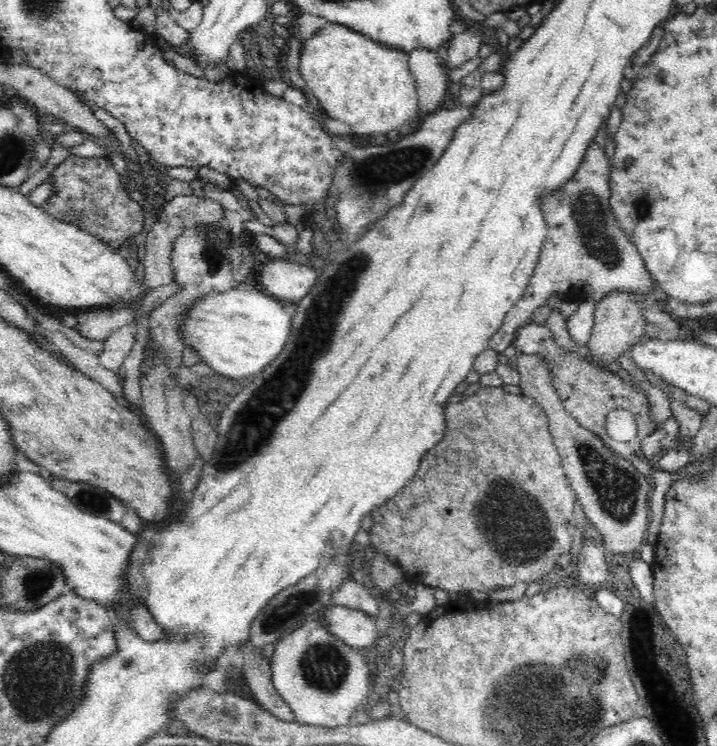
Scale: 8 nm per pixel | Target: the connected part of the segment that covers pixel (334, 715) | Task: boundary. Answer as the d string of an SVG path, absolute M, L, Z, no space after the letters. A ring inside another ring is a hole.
M320 615L306 621L301 627L294 629L288 636L282 637L276 642L270 658L270 667L272 667L274 687L284 702L290 705L290 709L294 711L295 720L300 724L326 728L343 727L350 724L350 719L356 710L373 700L373 695L368 690L372 668L368 668L368 664L364 662L364 658L358 654L355 648L332 635L322 625Z

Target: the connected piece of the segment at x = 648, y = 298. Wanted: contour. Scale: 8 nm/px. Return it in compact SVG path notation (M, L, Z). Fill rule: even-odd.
M592 141L573 177L541 200L548 232L542 243L538 264L523 295L506 313L501 328L490 339L490 350L502 353L512 345L517 330L532 321L532 313L544 305L553 292L560 292L564 300L580 302L586 298L599 301L618 290L641 294L641 312L648 323L659 328L658 338L662 341L685 340L686 331L690 330L680 329L676 318L660 309L656 301L658 297L652 290L653 278L636 245L619 227L609 205L611 159L604 147Z

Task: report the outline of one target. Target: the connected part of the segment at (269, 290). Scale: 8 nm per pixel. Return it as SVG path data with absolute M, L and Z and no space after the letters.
M272 258L260 266L257 282L266 294L281 302L298 302L304 298L320 277L321 268L315 264L299 264Z

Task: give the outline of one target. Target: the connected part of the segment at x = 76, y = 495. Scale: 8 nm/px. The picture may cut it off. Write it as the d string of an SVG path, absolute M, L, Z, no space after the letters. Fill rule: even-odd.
M52 474L52 476L52 480L50 480L51 486L58 490L58 492L63 492L64 496L68 497L68 499L82 512L117 523L120 523L122 517L126 513L126 506L120 503L110 492L87 483L72 483L60 477L54 477L54 474Z

